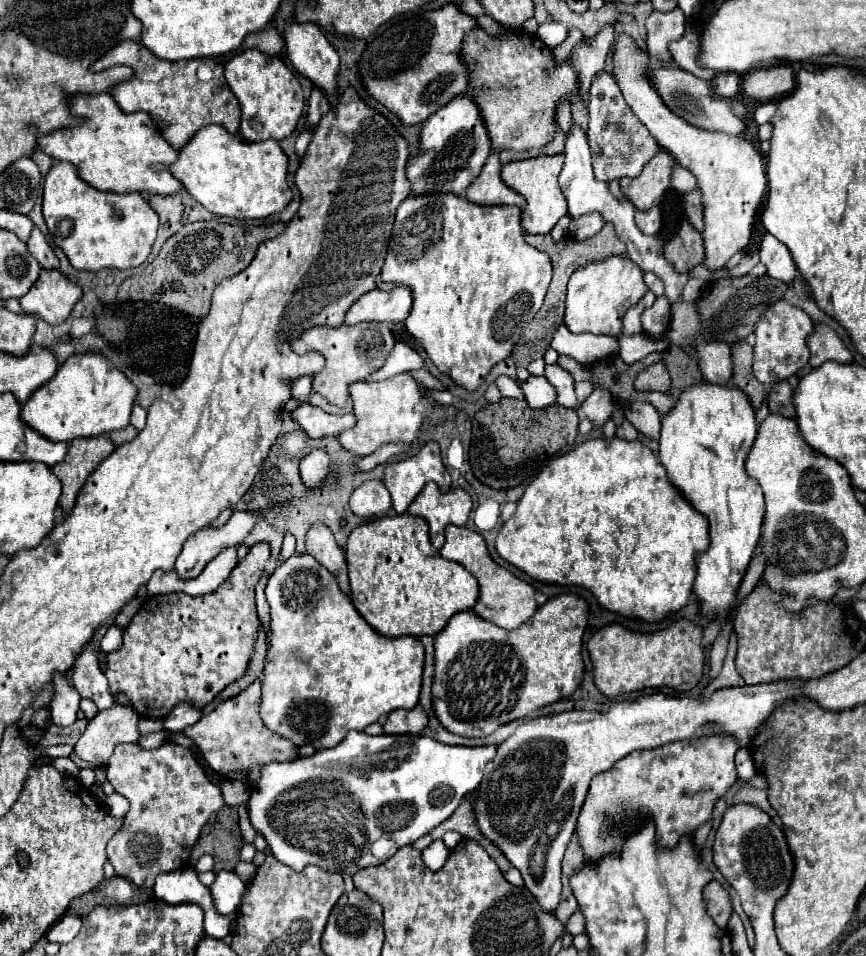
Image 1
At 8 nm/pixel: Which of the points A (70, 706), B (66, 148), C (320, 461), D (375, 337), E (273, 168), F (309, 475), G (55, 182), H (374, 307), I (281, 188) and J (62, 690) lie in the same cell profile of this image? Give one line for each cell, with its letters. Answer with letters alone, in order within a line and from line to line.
A J
B
C F
D
E I
G
H

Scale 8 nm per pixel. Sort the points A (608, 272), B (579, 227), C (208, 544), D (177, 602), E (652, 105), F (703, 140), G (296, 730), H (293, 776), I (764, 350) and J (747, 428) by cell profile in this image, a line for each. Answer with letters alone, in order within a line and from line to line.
A
B
C
D
E F
G
H
I
J

